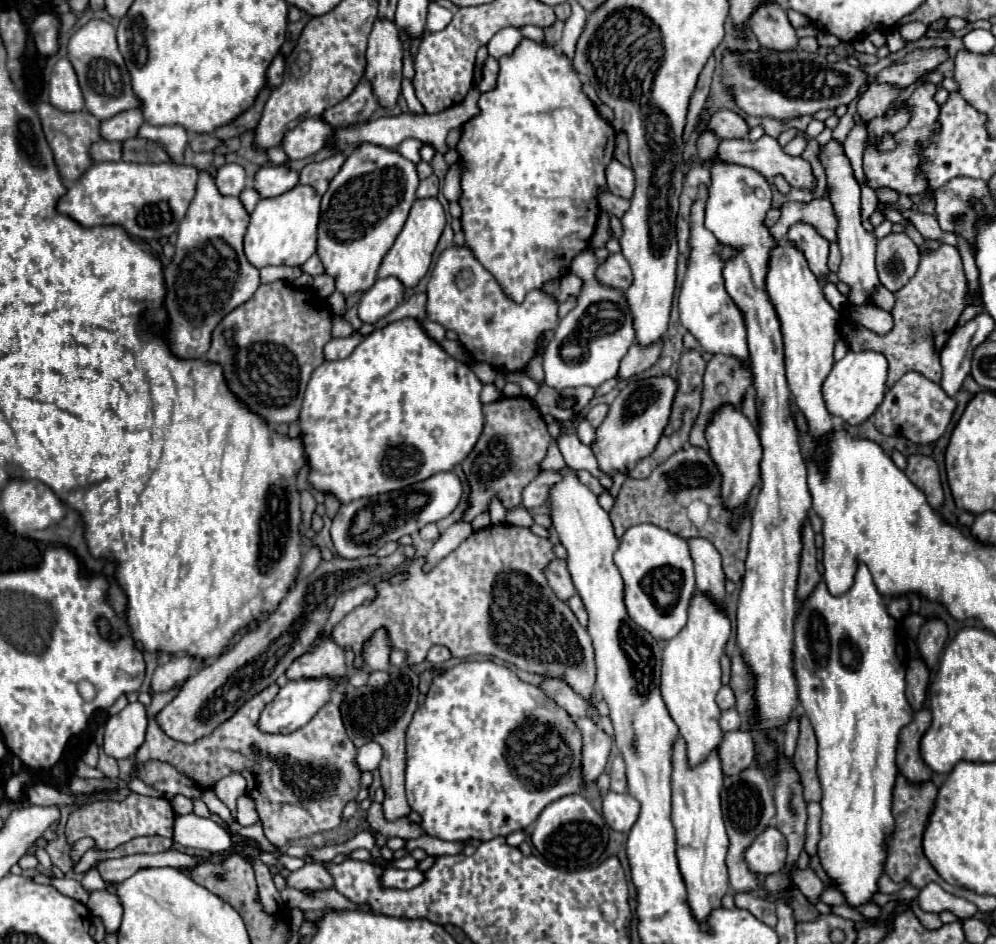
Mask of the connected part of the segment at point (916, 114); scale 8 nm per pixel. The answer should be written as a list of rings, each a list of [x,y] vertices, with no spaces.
[[[923,82],[921,86],[915,88],[915,92],[909,96],[907,100],[907,108],[909,108],[909,124],[895,132],[893,138],[897,138],[897,148],[895,150],[879,150],[881,138],[873,140],[871,144],[865,146],[865,156],[863,156],[863,172],[867,176],[867,184],[877,190],[877,188],[891,188],[899,194],[921,194],[923,190],[927,190],[927,180],[923,176],[917,174],[919,164],[921,164],[921,150],[933,140],[933,136],[939,132],[941,124],[939,124],[939,104],[935,102],[935,92],[937,86],[931,82]]]

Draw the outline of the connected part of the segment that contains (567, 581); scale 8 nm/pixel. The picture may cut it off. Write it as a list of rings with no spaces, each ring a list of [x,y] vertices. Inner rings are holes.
[[[555,558],[553,562],[549,562],[549,566],[545,568],[545,576],[553,592],[559,596],[559,600],[567,600],[575,594],[575,586],[571,584],[571,576],[567,572],[565,560]]]

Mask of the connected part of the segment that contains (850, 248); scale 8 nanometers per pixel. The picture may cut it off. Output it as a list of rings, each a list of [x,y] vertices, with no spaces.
[[[829,140],[825,146],[819,148],[817,158],[821,160],[825,174],[827,174],[827,188],[829,188],[829,202],[837,216],[837,244],[843,254],[843,262],[837,270],[837,278],[851,286],[849,302],[853,304],[867,304],[867,298],[873,294],[875,286],[879,284],[877,268],[875,268],[875,246],[877,238],[873,232],[867,232],[861,222],[861,188],[855,180],[851,162],[843,150],[839,140]]]

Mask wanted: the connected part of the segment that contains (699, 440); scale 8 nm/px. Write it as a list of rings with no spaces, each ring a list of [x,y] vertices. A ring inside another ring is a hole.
[[[713,356],[705,368],[705,376],[703,376],[703,398],[701,398],[701,410],[699,410],[699,416],[695,418],[695,424],[691,428],[691,434],[689,434],[689,442],[697,448],[703,448],[707,450],[707,440],[705,440],[705,428],[707,424],[711,422],[713,418],[713,410],[719,410],[721,406],[725,404],[731,404],[731,406],[737,406],[741,404],[745,392],[749,390],[749,386],[753,384],[751,380],[751,372],[745,370],[735,358],[729,358],[729,356]]]

